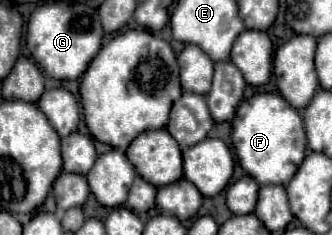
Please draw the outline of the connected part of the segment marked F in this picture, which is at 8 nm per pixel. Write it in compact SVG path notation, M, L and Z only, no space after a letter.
M260 93L240 103L232 121L232 143L242 169L260 183L286 185L306 157L306 133L300 113L276 93Z

